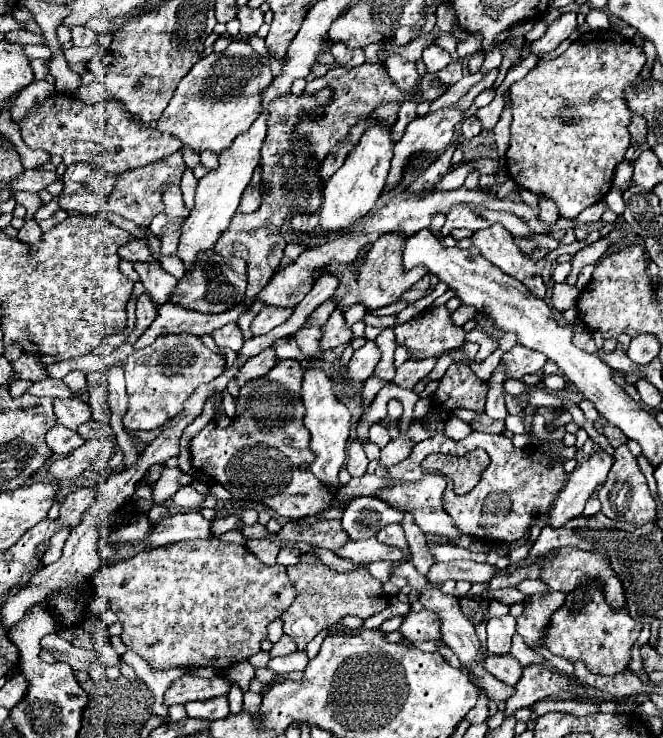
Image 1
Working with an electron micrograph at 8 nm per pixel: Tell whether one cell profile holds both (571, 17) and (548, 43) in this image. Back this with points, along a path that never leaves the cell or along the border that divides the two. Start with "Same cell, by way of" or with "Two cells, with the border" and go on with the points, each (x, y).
Same cell, by way of (557, 32)

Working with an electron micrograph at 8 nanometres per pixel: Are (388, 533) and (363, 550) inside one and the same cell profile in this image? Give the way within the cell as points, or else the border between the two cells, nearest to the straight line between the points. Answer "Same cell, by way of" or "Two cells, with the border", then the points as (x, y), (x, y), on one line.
Two cells, with the border (377, 537), (379, 542), (401, 549), (408, 556), (405, 561)

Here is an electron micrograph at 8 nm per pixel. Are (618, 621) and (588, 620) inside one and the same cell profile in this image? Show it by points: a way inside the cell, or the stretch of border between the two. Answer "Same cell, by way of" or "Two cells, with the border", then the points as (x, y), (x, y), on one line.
Same cell, by way of (603, 620)

